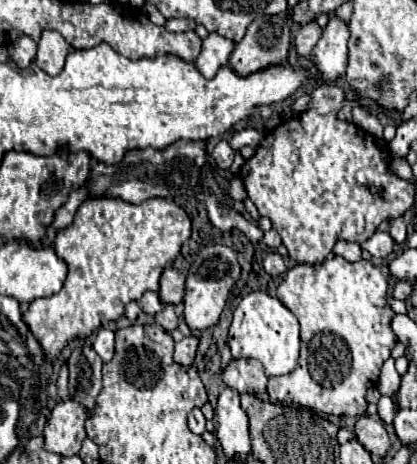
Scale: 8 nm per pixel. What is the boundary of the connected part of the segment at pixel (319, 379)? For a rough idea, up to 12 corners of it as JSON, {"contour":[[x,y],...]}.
{"contour":[[370,261],[294,265],[298,367],[270,401],[362,417],[396,345]]}

